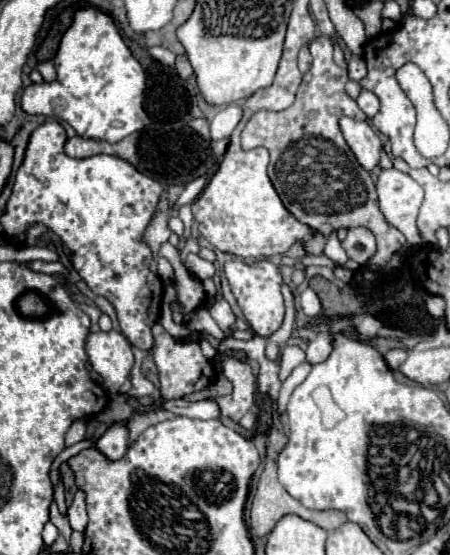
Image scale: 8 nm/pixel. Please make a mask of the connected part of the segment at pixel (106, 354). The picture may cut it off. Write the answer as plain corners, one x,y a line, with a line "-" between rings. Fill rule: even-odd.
120,331
90,333
86,339
86,353
92,369
104,379
104,391
116,395
130,377
134,365
130,341

